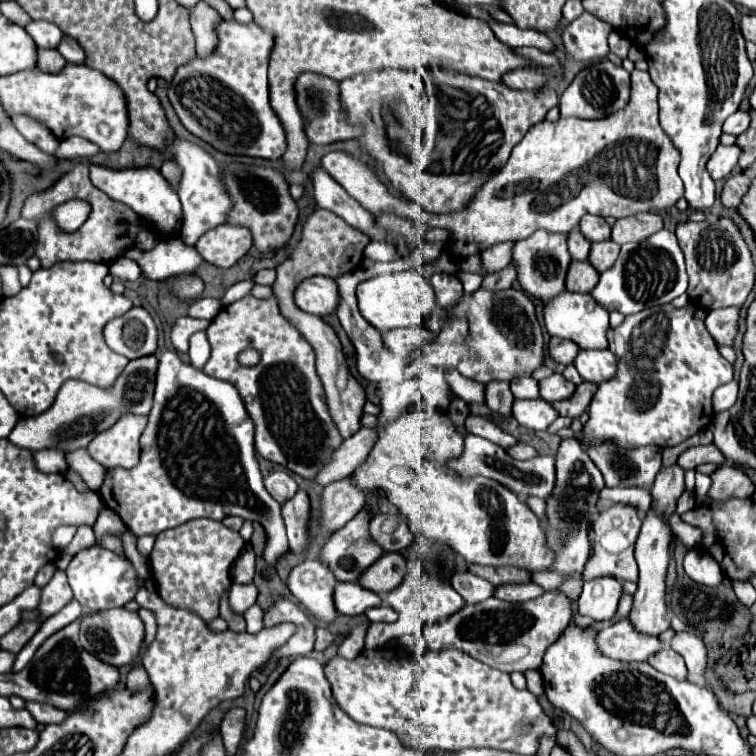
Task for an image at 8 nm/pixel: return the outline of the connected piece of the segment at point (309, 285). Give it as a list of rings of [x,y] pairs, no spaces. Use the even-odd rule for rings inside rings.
[[[308,277],[306,281],[300,281],[294,289],[294,301],[296,307],[312,313],[312,315],[328,315],[334,313],[336,301],[338,301],[338,289],[334,279],[330,277]]]

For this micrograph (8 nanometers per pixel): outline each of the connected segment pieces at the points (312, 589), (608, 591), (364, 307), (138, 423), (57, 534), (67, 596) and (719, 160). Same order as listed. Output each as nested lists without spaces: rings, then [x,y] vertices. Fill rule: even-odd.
[[[302,561],[292,567],[288,573],[288,589],[290,593],[322,623],[332,625],[338,617],[332,601],[332,589],[338,581],[320,565],[320,561]]]
[[[596,577],[584,583],[578,599],[580,615],[588,615],[594,621],[610,621],[616,613],[622,595],[622,583],[614,577]]]
[[[414,269],[372,277],[358,285],[356,295],[358,295],[360,313],[380,333],[396,329],[396,327],[408,327],[418,319],[426,319],[426,317],[430,317],[430,313],[436,305],[432,287]]]
[[[124,415],[112,429],[96,435],[89,443],[87,449],[91,457],[100,463],[104,468],[125,467],[131,469],[138,465],[140,461],[140,433],[144,431],[146,425],[146,417],[132,417],[132,415]]]
[[[58,527],[58,529],[54,531],[54,535],[52,535],[52,545],[54,545],[54,549],[56,549],[56,551],[62,551],[62,549],[72,541],[74,533],[76,533],[76,527]]]
[[[56,569],[52,581],[42,587],[40,593],[40,605],[38,611],[42,617],[52,617],[54,613],[58,613],[64,605],[68,605],[72,601],[72,589],[66,581],[66,573],[62,573],[60,569]]]
[[[720,145],[720,147],[710,155],[710,159],[708,159],[708,163],[706,163],[706,169],[708,169],[710,177],[712,177],[714,181],[718,181],[718,179],[724,179],[726,175],[730,175],[730,171],[734,169],[734,165],[736,165],[736,161],[738,161],[738,155],[740,155],[740,149],[736,149],[734,145],[728,145],[728,147]]]

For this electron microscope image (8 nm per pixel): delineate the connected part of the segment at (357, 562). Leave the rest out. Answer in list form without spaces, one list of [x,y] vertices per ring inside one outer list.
[[[366,503],[366,507],[348,523],[344,525],[344,529],[338,529],[322,547],[320,553],[320,561],[334,573],[334,577],[338,581],[358,581],[358,577],[384,553],[372,539],[368,533],[368,509],[370,505]]]

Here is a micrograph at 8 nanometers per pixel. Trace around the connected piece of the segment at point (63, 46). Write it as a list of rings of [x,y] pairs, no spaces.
[[[62,37],[62,41],[58,43],[58,53],[68,61],[68,63],[84,63],[84,49],[78,45],[78,41],[74,41],[72,37]]]

